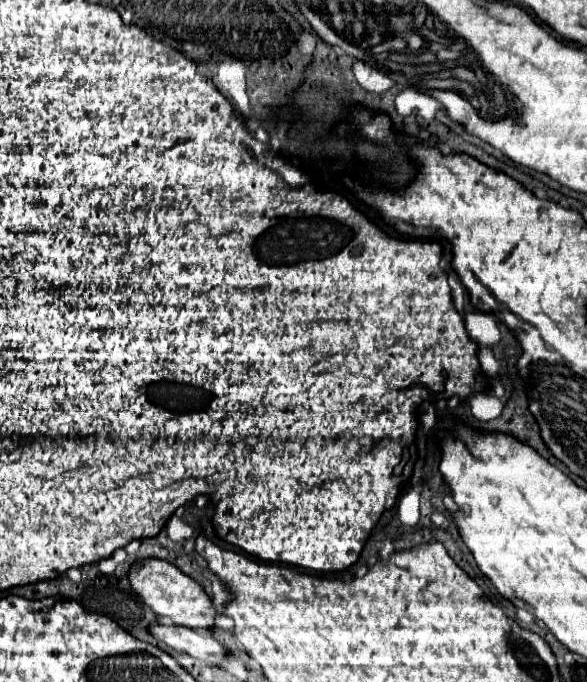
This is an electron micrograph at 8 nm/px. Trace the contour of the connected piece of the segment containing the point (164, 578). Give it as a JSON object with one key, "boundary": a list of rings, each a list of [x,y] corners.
{"boundary":[[[142,559],[134,563],[130,569],[130,585],[132,589],[144,599],[148,607],[160,617],[168,617],[174,625],[182,627],[194,627],[194,629],[212,629],[216,607],[212,605],[212,599],[204,593],[204,589],[184,575],[176,565],[162,561],[162,559]]]}

